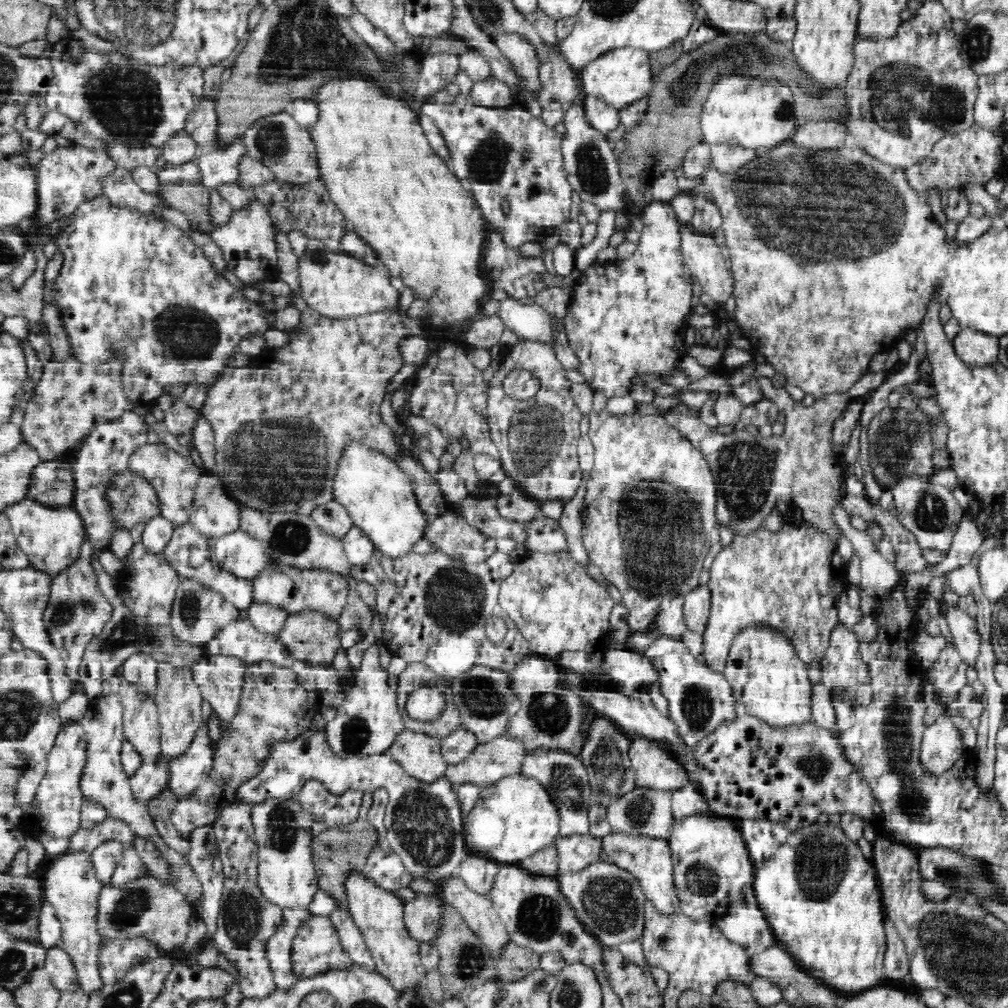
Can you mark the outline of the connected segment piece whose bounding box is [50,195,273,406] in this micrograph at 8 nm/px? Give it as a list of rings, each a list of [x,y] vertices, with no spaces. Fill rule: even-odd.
[[[100,195],[83,202],[68,218],[67,222],[54,238],[62,255],[62,264],[58,276],[50,284],[50,291],[53,292],[54,302],[62,313],[62,323],[67,330],[72,356],[78,362],[90,366],[106,364],[106,362],[116,360],[116,358],[123,360],[120,378],[122,378],[124,394],[132,406],[154,404],[157,398],[165,393],[168,394],[174,384],[194,382],[206,383],[211,386],[224,372],[224,369],[227,369],[234,362],[243,340],[248,340],[254,335],[260,335],[264,338],[264,334],[273,328],[273,325],[266,318],[267,311],[262,307],[262,304],[250,302],[242,293],[242,289],[230,284],[213,265],[213,262],[206,258],[201,246],[198,246],[190,236],[186,236],[176,226],[170,226],[166,220],[156,219],[153,213],[142,214],[129,208],[118,207],[112,204],[105,195]]]

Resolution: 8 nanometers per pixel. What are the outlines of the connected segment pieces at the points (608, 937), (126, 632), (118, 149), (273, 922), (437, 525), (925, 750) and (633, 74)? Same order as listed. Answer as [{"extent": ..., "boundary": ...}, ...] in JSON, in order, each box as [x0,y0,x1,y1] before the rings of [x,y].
[{"extent":[555,860,647,948],"boundary":[[[610,860],[592,862],[575,873],[555,876],[560,893],[573,908],[575,918],[594,937],[601,947],[617,948],[624,942],[642,937],[645,928],[645,905],[647,898],[636,877]]]},{"extent":[77,548,204,700],"boundary":[[[92,548],[90,554],[92,569],[96,572],[100,588],[103,595],[114,605],[112,618],[103,626],[102,632],[90,639],[86,645],[82,662],[78,670],[77,682],[80,682],[82,690],[89,696],[90,700],[102,696],[102,682],[114,674],[123,666],[123,662],[128,660],[133,654],[144,653],[155,658],[160,663],[169,661],[175,667],[184,669],[197,663],[204,655],[203,647],[188,645],[186,641],[180,641],[174,635],[164,635],[162,631],[152,627],[148,623],[142,622],[138,617],[132,616],[122,603],[122,597],[117,587],[117,579],[114,579],[100,564],[98,554],[103,548]]]},{"extent":[109,143,163,169],"boundary":[[[118,143],[110,145],[109,155],[119,162],[119,166],[125,169],[135,169],[139,166],[155,167],[158,158],[163,156],[163,147],[127,147]]]},{"extent":[210,801,281,998],"boundary":[[[236,801],[221,809],[213,827],[223,870],[223,894],[217,928],[210,940],[216,951],[233,965],[237,987],[243,996],[262,998],[276,990],[265,949],[268,938],[281,922],[281,907],[266,901],[257,885],[258,845],[249,804]]]},{"extent":[422,511,496,565],"boundary":[[[453,511],[438,517],[432,522],[427,521],[422,530],[422,538],[426,538],[433,548],[440,549],[456,559],[464,559],[464,563],[476,565],[479,561],[487,560],[493,552],[496,552],[496,540],[474,530],[468,524],[467,519]]]},{"extent":[918,719,963,777],"boundary":[[[937,719],[925,727],[920,738],[918,761],[924,773],[934,777],[946,774],[963,754],[961,735],[948,719]]]},{"extent":[579,47,653,109],"boundary":[[[633,47],[616,48],[602,52],[598,58],[590,60],[579,70],[580,80],[586,95],[604,99],[610,106],[620,109],[622,106],[643,98],[653,87],[652,74],[648,64],[648,53]]]}]

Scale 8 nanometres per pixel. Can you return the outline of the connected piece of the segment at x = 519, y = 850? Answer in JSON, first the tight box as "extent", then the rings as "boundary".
{"extent":[465,774,561,864],"boundary":[[[512,774],[487,787],[481,787],[480,800],[469,817],[465,817],[465,835],[469,850],[480,853],[500,864],[515,864],[554,844],[561,834],[561,814],[555,794],[549,792],[541,781]]]}

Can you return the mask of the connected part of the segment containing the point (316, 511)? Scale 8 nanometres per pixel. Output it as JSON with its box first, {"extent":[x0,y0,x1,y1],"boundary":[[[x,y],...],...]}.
{"extent":[309,499,353,538],"boundary":[[[333,499],[314,507],[309,515],[322,531],[338,538],[344,536],[346,530],[353,525],[352,519],[344,506],[341,506]]]}

